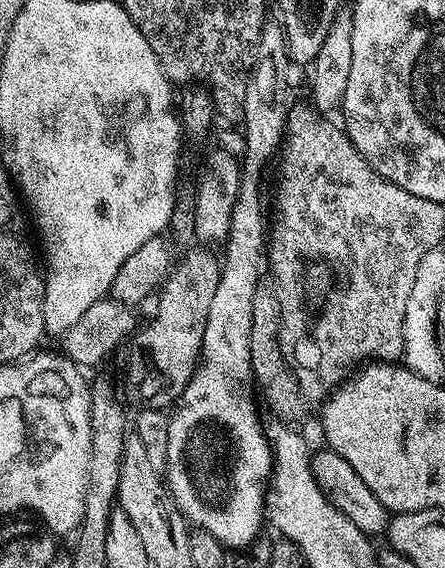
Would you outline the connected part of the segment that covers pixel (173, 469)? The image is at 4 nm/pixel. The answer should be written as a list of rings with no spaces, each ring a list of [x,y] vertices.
[[[270,21],[263,26],[260,33],[260,41],[254,50],[254,64],[250,70],[248,77],[248,89],[244,93],[244,109],[242,110],[241,126],[246,126],[246,163],[241,164],[242,184],[240,185],[240,193],[236,197],[236,205],[232,205],[232,225],[226,238],[224,246],[226,246],[226,261],[225,259],[220,265],[220,274],[218,276],[218,284],[216,285],[216,294],[212,296],[212,305],[208,305],[208,321],[204,325],[204,337],[202,338],[202,349],[200,352],[201,359],[195,370],[193,377],[188,381],[188,385],[182,390],[181,395],[176,400],[176,406],[169,412],[170,424],[168,425],[168,461],[166,462],[166,470],[164,472],[164,482],[170,488],[170,495],[174,499],[174,504],[177,505],[179,511],[186,519],[187,524],[193,525],[195,528],[212,533],[212,537],[216,537],[216,541],[220,541],[223,548],[237,549],[248,546],[252,540],[263,530],[264,527],[264,508],[266,505],[266,492],[270,476],[274,470],[274,452],[272,444],[268,438],[267,432],[262,431],[262,423],[258,420],[258,411],[254,408],[252,400],[246,396],[246,391],[242,388],[242,383],[250,383],[252,372],[250,370],[250,338],[252,337],[252,297],[256,297],[256,289],[259,283],[264,279],[264,256],[266,254],[266,245],[268,242],[268,223],[262,217],[262,199],[258,196],[258,178],[262,175],[262,166],[269,161],[270,157],[281,148],[286,134],[286,119],[290,116],[292,100],[290,100],[290,87],[286,84],[286,70],[292,67],[292,60],[288,53],[288,45],[286,44],[286,34],[282,32],[282,24],[278,21]]]

